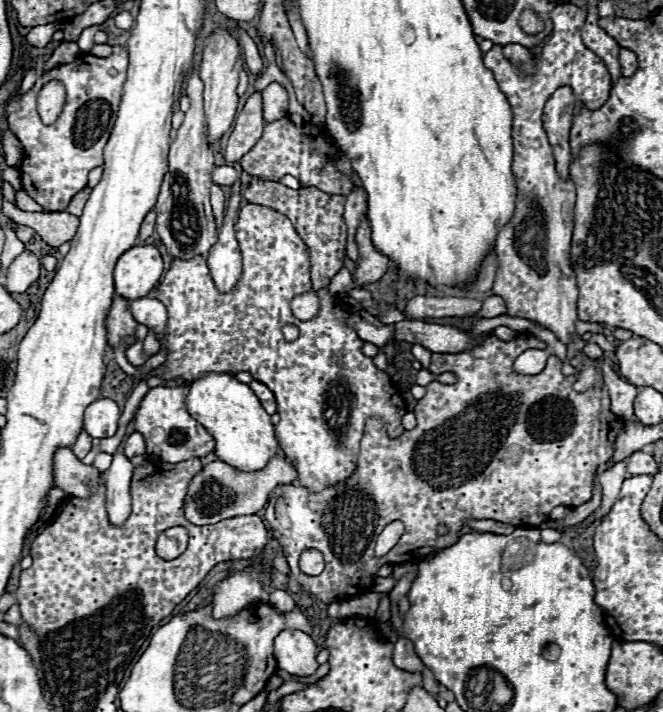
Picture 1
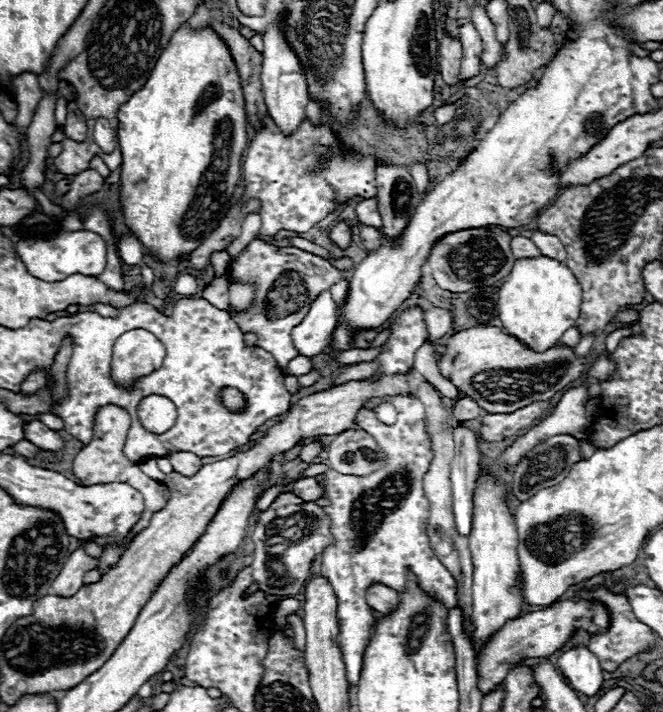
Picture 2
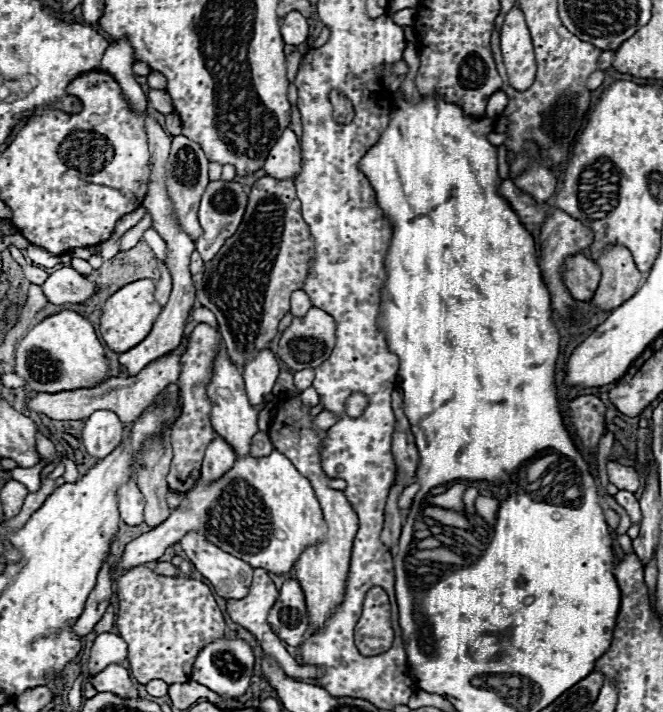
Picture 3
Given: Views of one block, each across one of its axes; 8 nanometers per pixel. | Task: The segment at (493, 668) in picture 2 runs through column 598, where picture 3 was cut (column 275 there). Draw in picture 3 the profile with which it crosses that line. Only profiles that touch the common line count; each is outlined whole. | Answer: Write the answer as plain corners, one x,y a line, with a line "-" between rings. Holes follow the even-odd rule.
290,578
280,588
280,596
268,614
272,630
288,644
298,646
308,632
308,608
300,582

